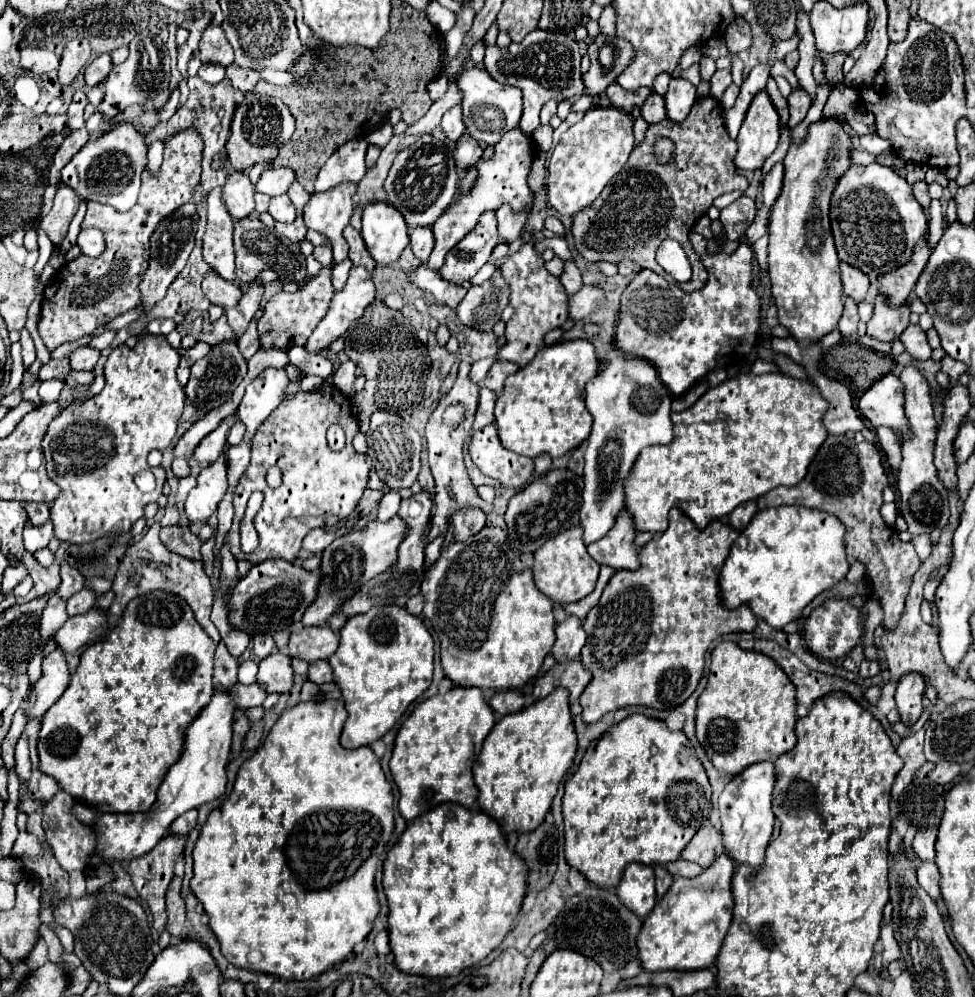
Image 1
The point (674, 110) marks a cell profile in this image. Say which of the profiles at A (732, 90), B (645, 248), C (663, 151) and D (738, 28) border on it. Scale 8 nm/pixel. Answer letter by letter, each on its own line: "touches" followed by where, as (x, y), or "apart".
A: apart
B: touches (685, 117)
C: apart
D: apart

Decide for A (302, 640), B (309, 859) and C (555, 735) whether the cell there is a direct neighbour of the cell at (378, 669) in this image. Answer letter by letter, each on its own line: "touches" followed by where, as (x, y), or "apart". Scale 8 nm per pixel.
A: touches (337, 645)
B: touches (342, 728)
C: apart

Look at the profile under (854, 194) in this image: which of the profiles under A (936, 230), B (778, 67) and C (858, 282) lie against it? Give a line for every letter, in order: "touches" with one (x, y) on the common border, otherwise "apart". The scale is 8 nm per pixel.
A: touches (928, 222)
B: apart
C: touches (857, 268)

